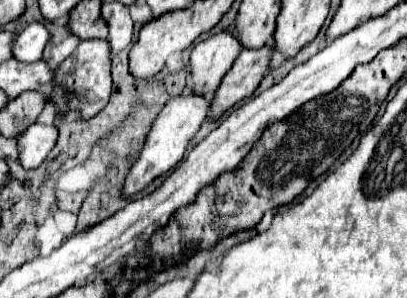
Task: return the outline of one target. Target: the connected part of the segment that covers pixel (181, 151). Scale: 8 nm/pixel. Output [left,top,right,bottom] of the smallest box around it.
[123,92,209,196]

